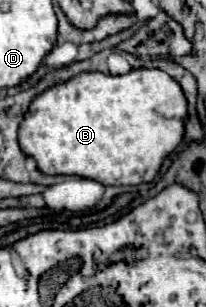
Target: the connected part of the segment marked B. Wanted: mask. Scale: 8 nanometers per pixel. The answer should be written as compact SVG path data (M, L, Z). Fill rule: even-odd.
M130 70L122 76L82 72L62 84L50 86L30 102L18 128L18 144L22 154L34 158L38 170L44 174L72 174L96 180L104 186L134 186L154 180L164 156L180 144L186 108L180 86L162 70Z

